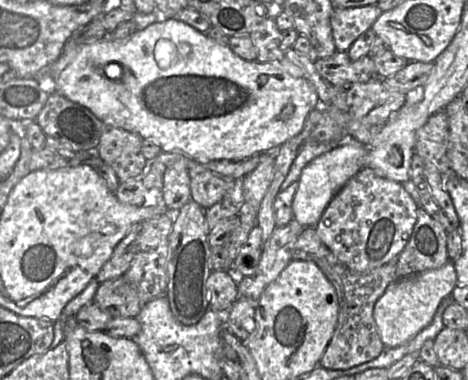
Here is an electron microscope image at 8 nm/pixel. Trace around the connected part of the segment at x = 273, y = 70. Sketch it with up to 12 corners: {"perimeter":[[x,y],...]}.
{"perimeter":[[177,18],[84,45],[55,92],[199,163],[276,151],[307,79]]}

